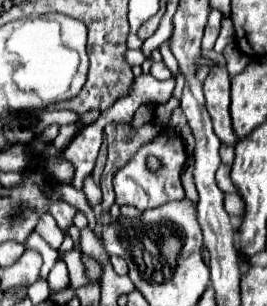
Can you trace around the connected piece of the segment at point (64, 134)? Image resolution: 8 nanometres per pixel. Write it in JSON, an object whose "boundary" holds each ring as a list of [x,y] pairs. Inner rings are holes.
{"boundary":[[[73,123],[67,126],[61,126],[59,129],[59,134],[52,142],[53,146],[58,150],[63,150],[67,143],[69,143],[74,136],[79,132],[78,126]]]}

